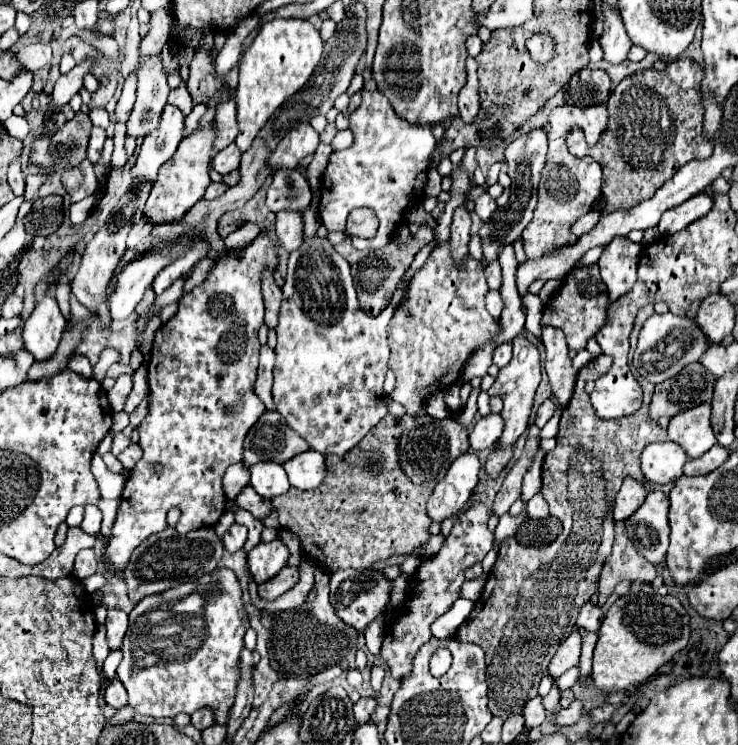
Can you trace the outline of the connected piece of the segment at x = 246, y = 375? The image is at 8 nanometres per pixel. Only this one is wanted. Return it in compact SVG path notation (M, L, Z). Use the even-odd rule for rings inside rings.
M259 233L259 237L245 249L229 251L225 259L217 261L207 279L179 299L179 311L175 317L159 327L149 359L149 413L139 425L139 445L143 449L143 459L131 469L123 489L117 521L107 543L105 561L111 569L121 573L133 549L145 537L167 529L167 511L171 507L181 509L181 517L175 525L175 529L181 533L197 527L213 527L223 515L223 473L229 465L241 463L245 433L265 413L265 405L255 393L259 355L257 331L263 325L261 273L263 267L275 269L275 265L277 251L273 243L263 233ZM153 463L163 465L161 473L153 471Z

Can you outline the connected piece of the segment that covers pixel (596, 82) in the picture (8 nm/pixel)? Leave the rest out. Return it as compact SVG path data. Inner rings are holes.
M581 69L571 77L569 87L565 91L565 101L577 107L601 105L607 103L609 93L611 93L611 77L607 75L607 71Z

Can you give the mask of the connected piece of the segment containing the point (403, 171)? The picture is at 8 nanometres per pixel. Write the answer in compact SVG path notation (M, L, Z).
M363 91L361 105L349 117L349 129L355 141L349 149L331 153L321 187L321 223L327 231L345 233L345 221L357 207L373 207L379 217L379 231L371 239L351 237L357 249L383 249L391 243L393 231L405 213L425 199L427 169L437 141L429 125L413 125L401 119L389 99L379 91Z

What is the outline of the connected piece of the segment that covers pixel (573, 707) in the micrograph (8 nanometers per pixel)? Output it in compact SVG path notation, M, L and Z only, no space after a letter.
M575 699L567 709L561 709L557 713L555 721L557 721L557 725L573 725L581 719L581 715L583 715L583 703Z

